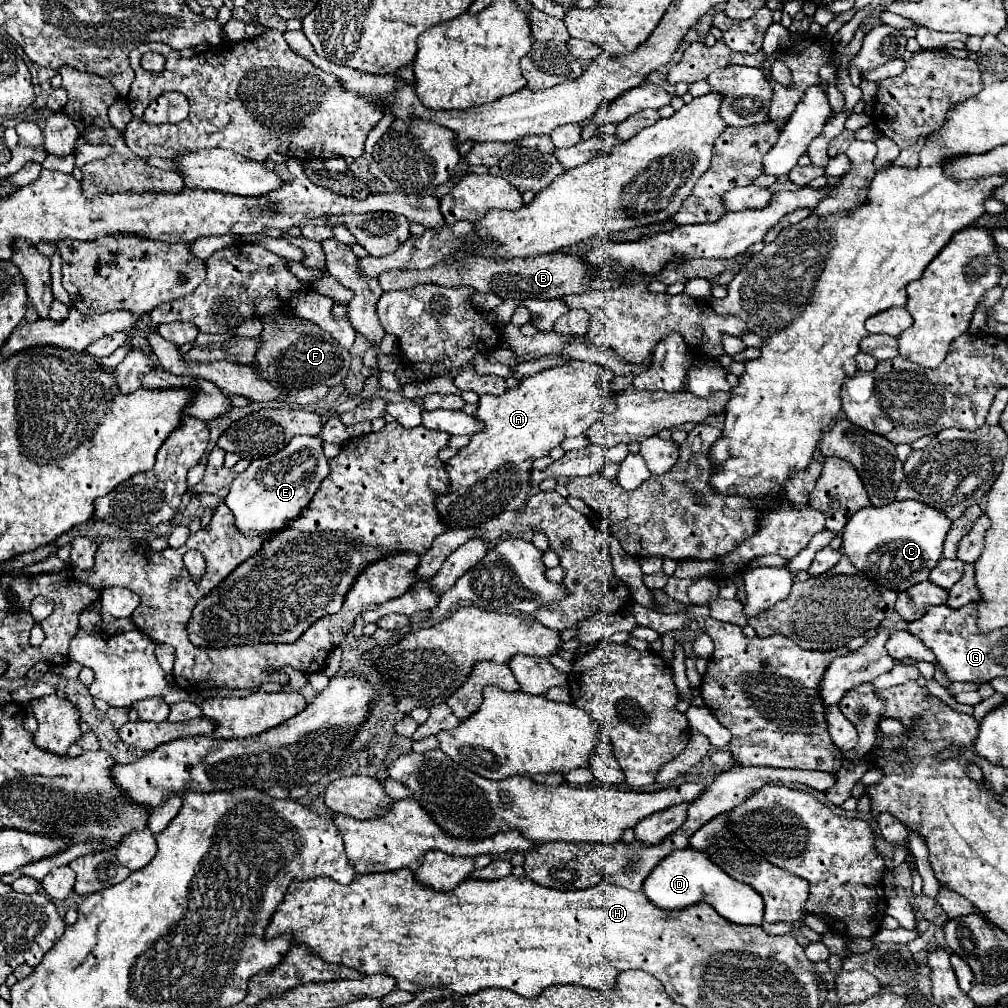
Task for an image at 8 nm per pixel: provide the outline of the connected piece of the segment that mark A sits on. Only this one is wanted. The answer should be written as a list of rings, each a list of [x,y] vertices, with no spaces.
[[[569,361],[565,367],[551,367],[525,377],[519,387],[505,395],[485,395],[479,399],[473,417],[485,425],[469,439],[467,447],[445,465],[449,491],[437,495],[435,509],[447,529],[477,529],[503,511],[517,511],[529,497],[529,473],[533,461],[549,455],[565,437],[583,435],[597,419],[615,409],[609,381],[613,373],[589,361]]]

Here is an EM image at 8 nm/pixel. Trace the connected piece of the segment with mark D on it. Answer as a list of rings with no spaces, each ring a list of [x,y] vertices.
[[[691,847],[671,853],[653,869],[651,877],[645,879],[643,891],[647,899],[665,911],[681,911],[685,907],[691,907],[695,903],[709,903],[721,917],[741,923],[741,925],[761,925],[763,921],[763,899],[759,893],[735,879],[731,879],[725,871],[721,871],[705,853],[699,853]]]

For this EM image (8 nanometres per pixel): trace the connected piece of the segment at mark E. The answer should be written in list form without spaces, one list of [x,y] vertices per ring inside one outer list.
[[[297,435],[279,453],[251,461],[247,471],[237,475],[231,483],[231,491],[225,497],[225,503],[233,511],[235,525],[241,529],[241,533],[271,533],[301,513],[327,475],[329,463],[323,457],[323,439],[319,435]]]

